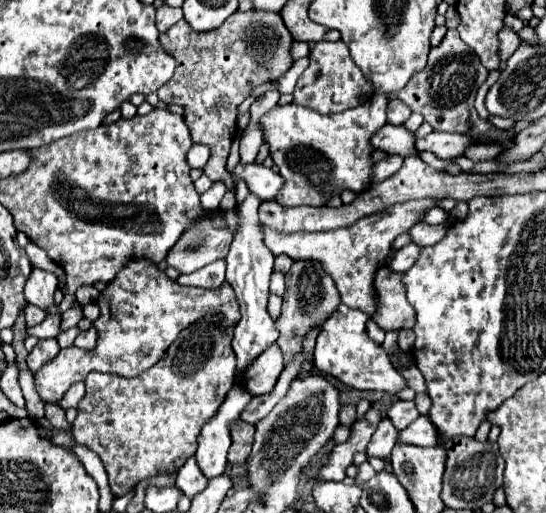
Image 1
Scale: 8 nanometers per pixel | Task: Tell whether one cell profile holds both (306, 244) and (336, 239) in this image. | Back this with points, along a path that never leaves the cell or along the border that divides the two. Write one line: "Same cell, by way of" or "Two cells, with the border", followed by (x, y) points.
Same cell, by way of (321, 241)

